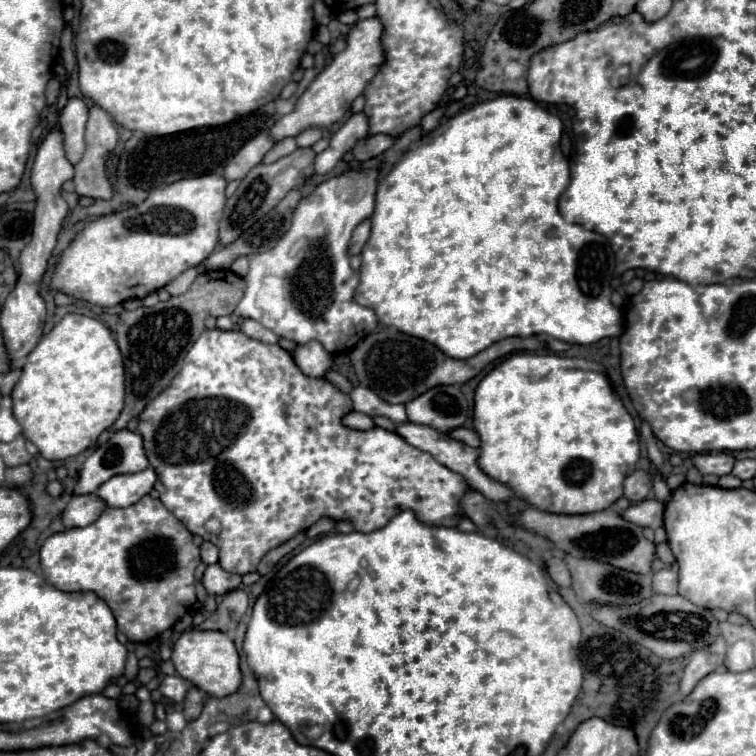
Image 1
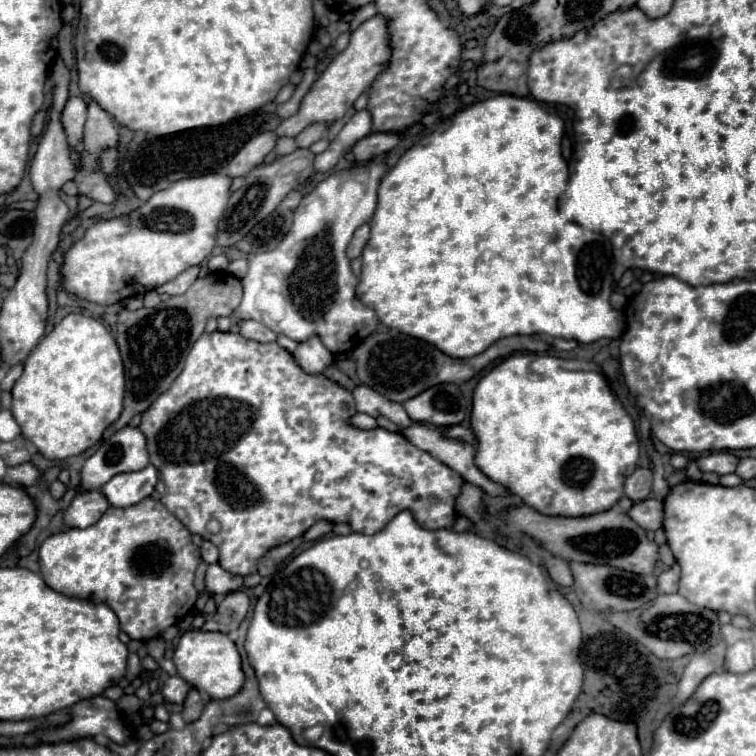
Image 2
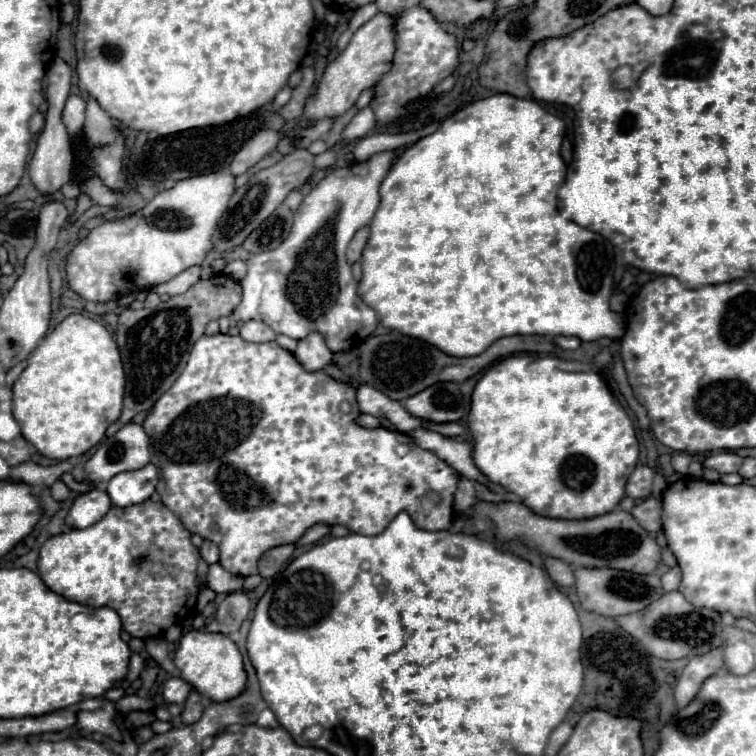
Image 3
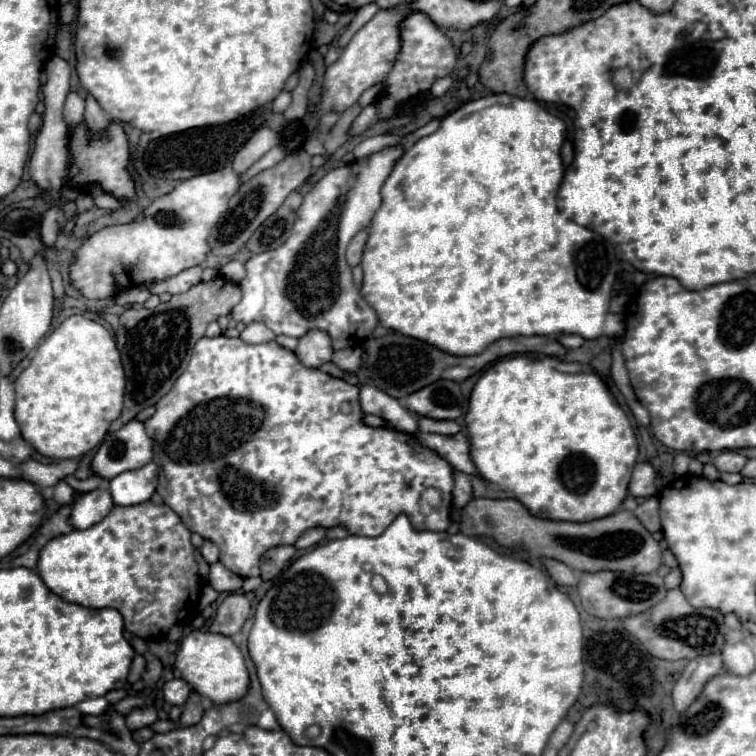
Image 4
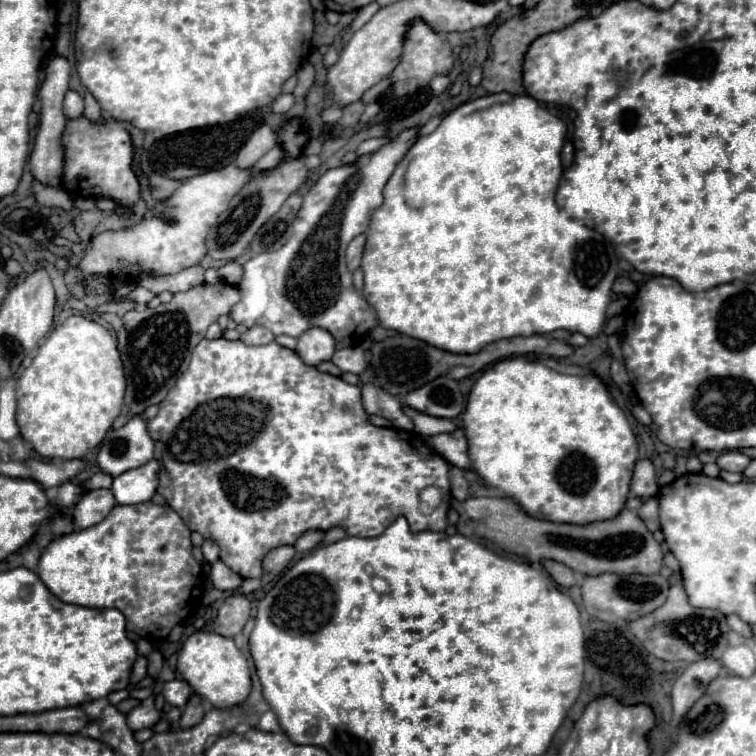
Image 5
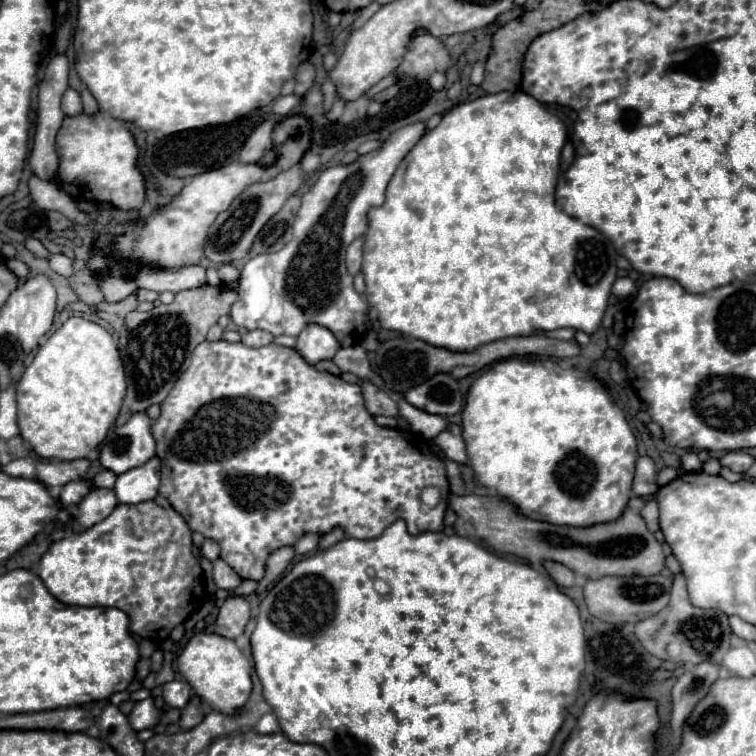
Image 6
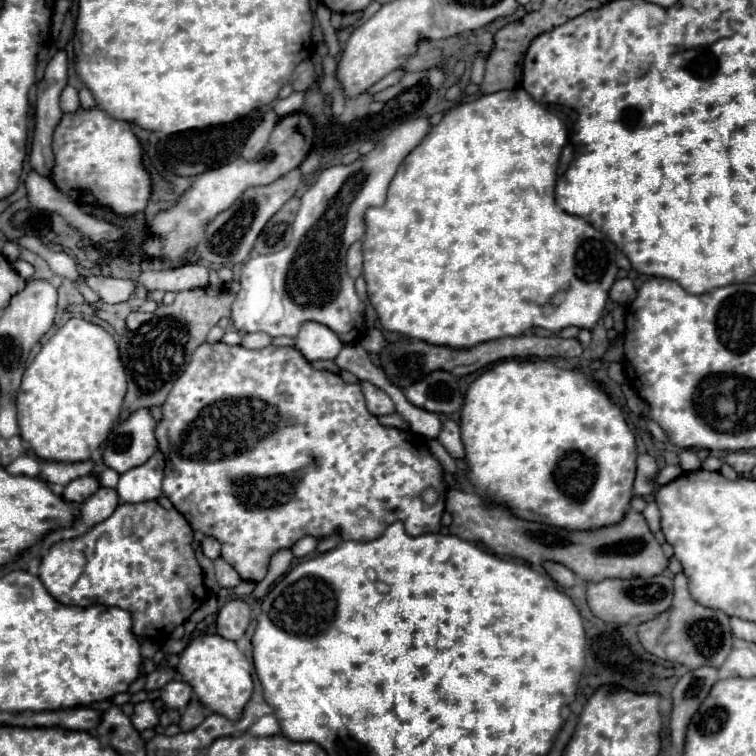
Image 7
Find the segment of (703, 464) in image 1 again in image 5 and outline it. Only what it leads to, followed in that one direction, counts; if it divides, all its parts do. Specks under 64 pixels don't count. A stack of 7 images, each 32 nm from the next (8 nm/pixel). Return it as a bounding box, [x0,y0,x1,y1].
[716,452,752,472]

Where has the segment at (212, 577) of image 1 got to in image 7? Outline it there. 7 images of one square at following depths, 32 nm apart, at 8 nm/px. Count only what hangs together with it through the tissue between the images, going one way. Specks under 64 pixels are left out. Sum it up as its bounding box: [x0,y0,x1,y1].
[214,558,242,588]

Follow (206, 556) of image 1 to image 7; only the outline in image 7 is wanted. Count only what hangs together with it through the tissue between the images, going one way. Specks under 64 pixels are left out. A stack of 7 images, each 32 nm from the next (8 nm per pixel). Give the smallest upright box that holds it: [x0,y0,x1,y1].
[202,536,220,560]

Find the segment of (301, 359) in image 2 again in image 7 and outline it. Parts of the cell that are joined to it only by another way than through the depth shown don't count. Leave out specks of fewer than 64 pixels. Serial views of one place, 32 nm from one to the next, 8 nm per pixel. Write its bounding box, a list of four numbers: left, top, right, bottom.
[296,322,346,362]

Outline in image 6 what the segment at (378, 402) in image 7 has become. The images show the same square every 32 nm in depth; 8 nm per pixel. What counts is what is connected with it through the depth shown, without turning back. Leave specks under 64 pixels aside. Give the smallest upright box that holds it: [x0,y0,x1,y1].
[362,382,398,416]

